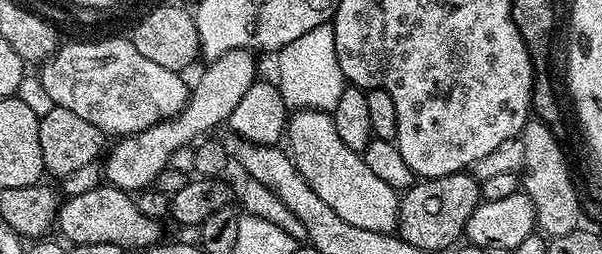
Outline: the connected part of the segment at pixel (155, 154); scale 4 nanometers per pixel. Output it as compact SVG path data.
M230 50L219 59L206 64L207 69L200 75L196 85L188 94L186 106L172 120L163 120L141 133L118 138L103 163L103 175L110 186L121 188L128 193L146 190L161 173L168 168L171 155L177 149L191 145L206 136L217 125L228 122L234 106L241 101L242 94L255 80L254 54L245 50Z

